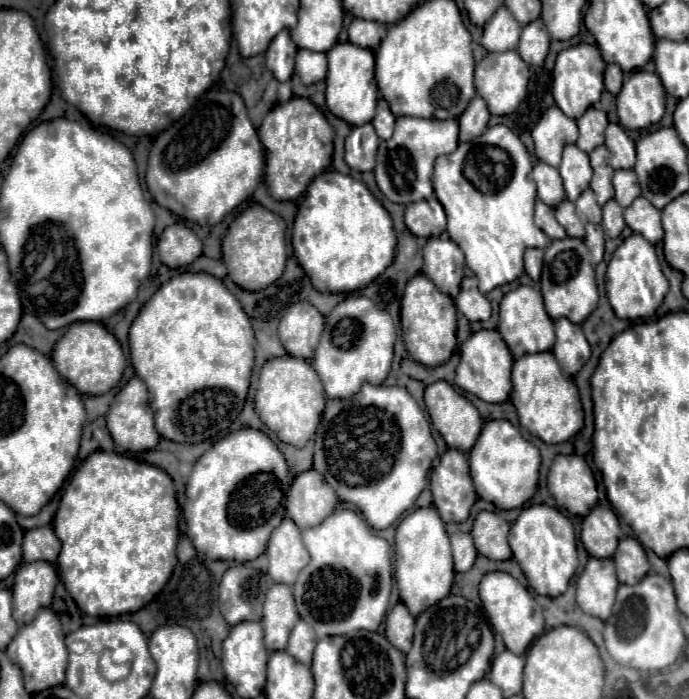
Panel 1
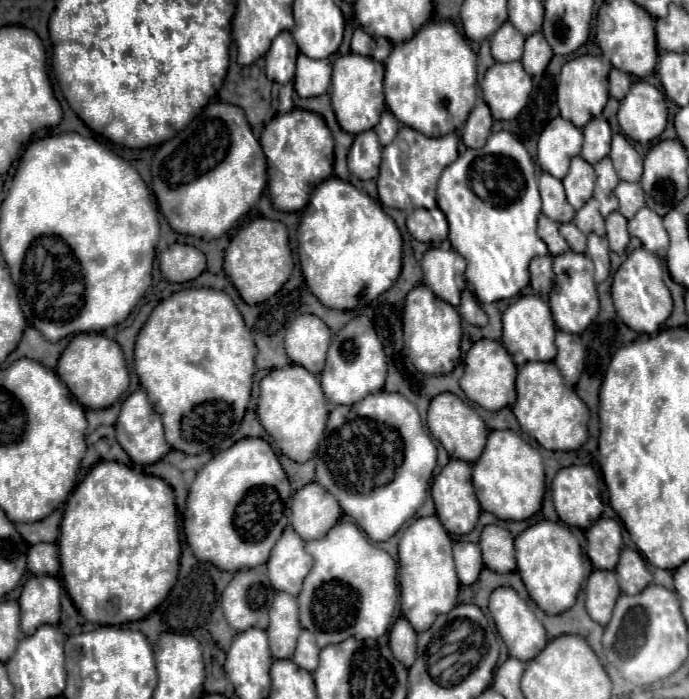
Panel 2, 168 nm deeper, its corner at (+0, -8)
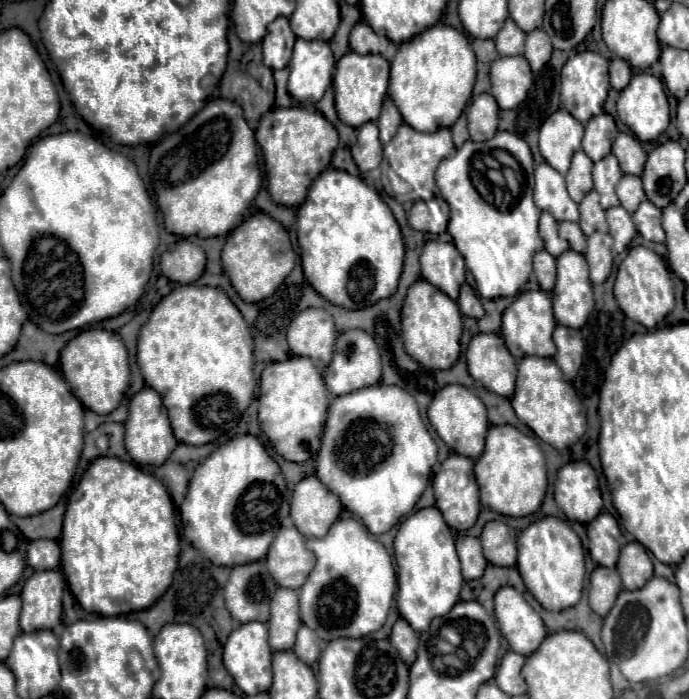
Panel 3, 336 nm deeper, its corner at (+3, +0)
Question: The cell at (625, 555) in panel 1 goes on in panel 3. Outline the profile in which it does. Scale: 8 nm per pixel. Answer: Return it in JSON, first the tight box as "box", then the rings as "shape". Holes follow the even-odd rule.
{"box":[617,542,653,590],"shape":[[[629,542],[621,548],[617,570],[627,590],[643,588],[643,584],[649,578],[653,578],[651,558],[647,556],[647,550],[639,542]]]}

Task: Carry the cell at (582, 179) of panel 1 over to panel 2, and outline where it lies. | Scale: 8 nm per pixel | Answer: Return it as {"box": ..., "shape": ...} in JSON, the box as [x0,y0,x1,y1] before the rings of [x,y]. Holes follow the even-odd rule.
{"box":[562,156,596,210],"shape":[[[574,156],[572,164],[570,164],[570,172],[562,180],[562,184],[566,188],[566,200],[574,210],[582,208],[582,204],[586,204],[592,198],[594,180],[596,178],[594,178],[592,166],[586,160],[582,160],[580,156]]]}

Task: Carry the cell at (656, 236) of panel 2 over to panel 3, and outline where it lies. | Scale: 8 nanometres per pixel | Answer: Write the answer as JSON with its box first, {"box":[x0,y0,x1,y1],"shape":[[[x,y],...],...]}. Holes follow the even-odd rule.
{"box":[631,200,665,242],"shape":[[[649,200],[641,202],[639,208],[631,214],[639,234],[651,242],[665,242],[665,232],[661,226],[661,210],[655,208]]]}

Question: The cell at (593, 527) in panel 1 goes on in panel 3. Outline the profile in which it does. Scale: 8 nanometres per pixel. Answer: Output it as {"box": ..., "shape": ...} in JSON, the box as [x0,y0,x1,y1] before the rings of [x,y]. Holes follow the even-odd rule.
{"box":[587,512,623,568],"shape":[[[601,512],[591,524],[587,524],[589,554],[599,566],[615,568],[619,550],[623,546],[623,536],[617,520],[609,512]]]}

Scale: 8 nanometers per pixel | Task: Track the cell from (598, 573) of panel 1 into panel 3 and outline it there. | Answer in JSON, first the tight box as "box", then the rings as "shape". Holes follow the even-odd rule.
{"box":[589,568,621,616],"shape":[[[595,568],[589,578],[589,606],[599,616],[605,616],[621,592],[619,572],[615,568]]]}

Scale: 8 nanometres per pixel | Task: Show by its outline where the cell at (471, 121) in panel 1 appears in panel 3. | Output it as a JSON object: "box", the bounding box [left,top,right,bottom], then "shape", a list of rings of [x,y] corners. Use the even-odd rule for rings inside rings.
{"box":[467,94,499,140],"shape":[[[479,94],[471,100],[467,110],[467,128],[471,140],[489,140],[497,132],[499,124],[499,106],[491,94]]]}

